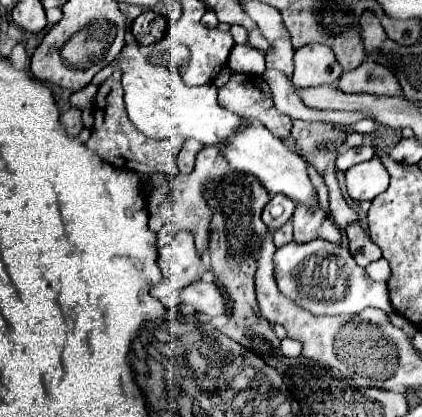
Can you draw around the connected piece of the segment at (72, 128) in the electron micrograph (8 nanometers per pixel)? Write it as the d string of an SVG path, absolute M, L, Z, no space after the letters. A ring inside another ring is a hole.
M77 107L67 109L67 111L61 115L61 123L63 123L65 129L69 131L69 135L79 135L79 131L83 129L83 123L81 123L81 109L77 109Z

